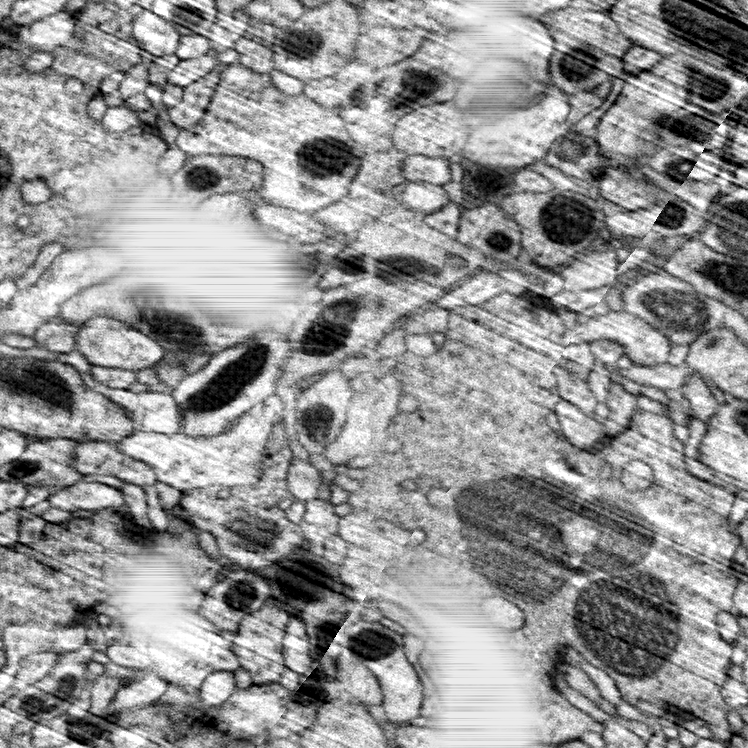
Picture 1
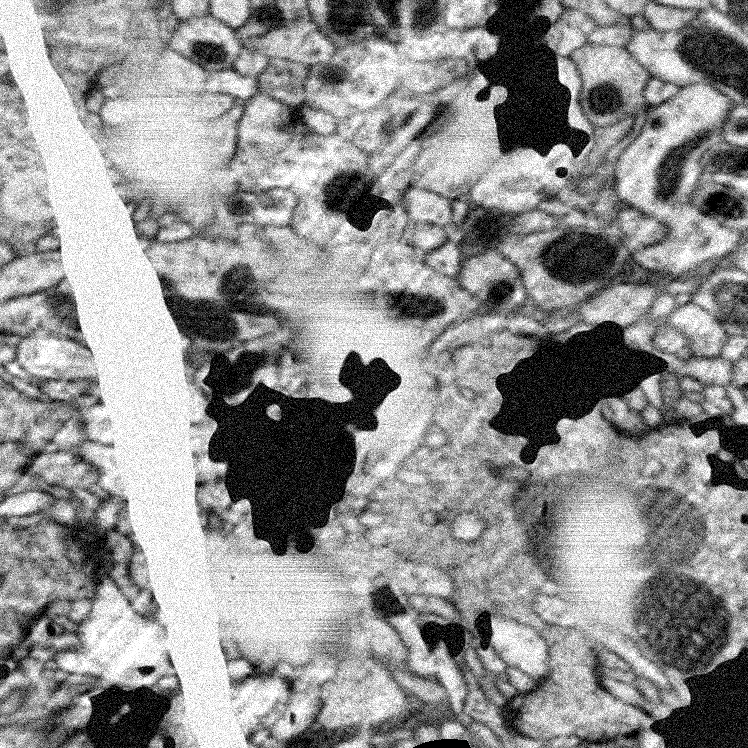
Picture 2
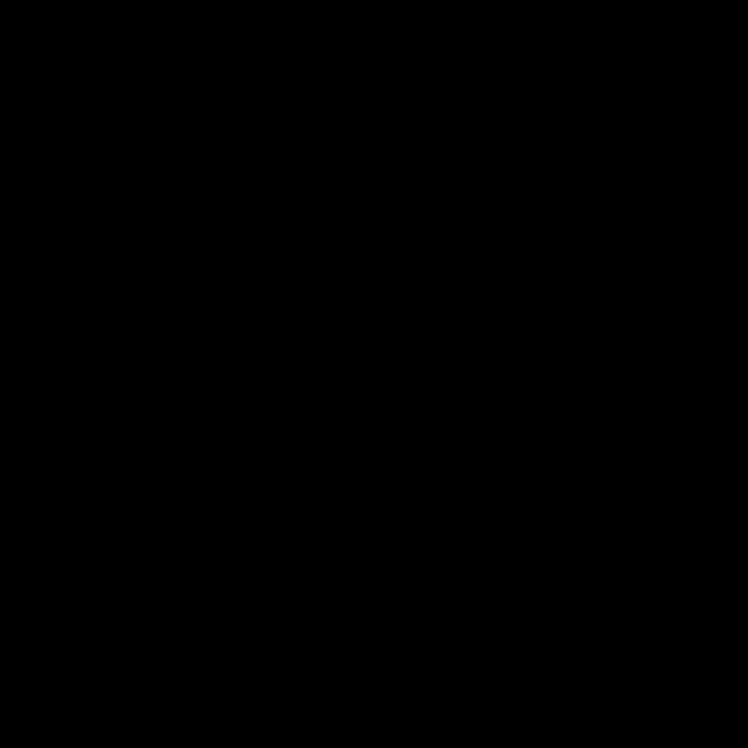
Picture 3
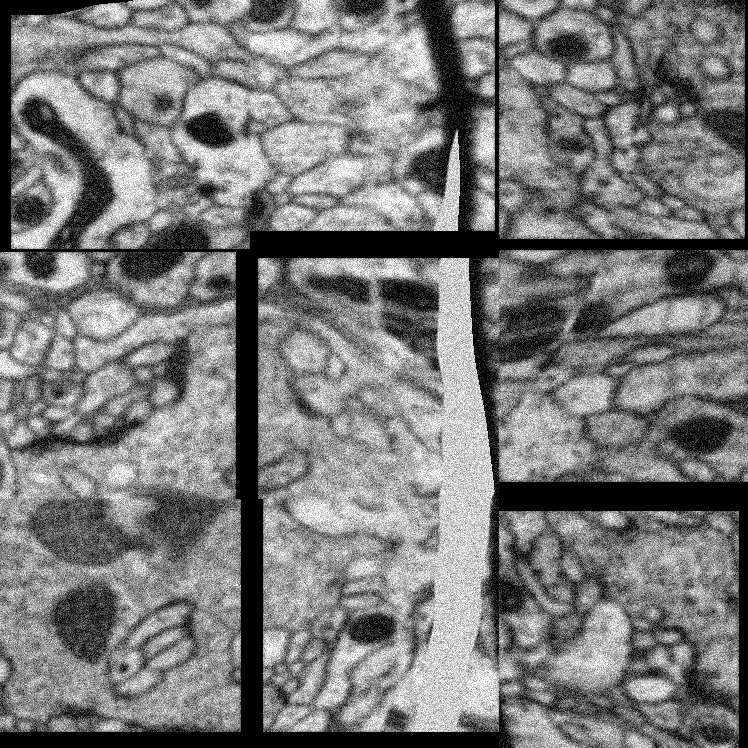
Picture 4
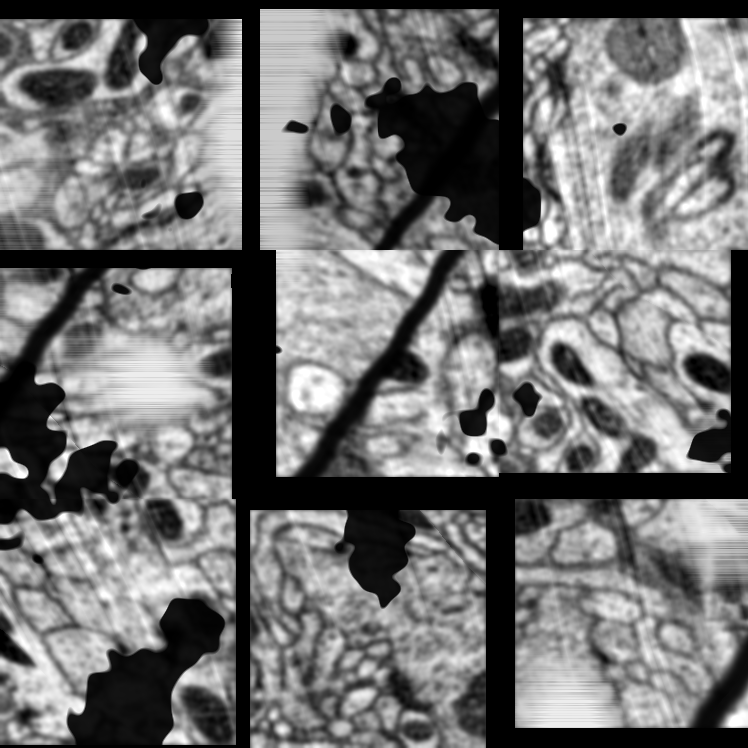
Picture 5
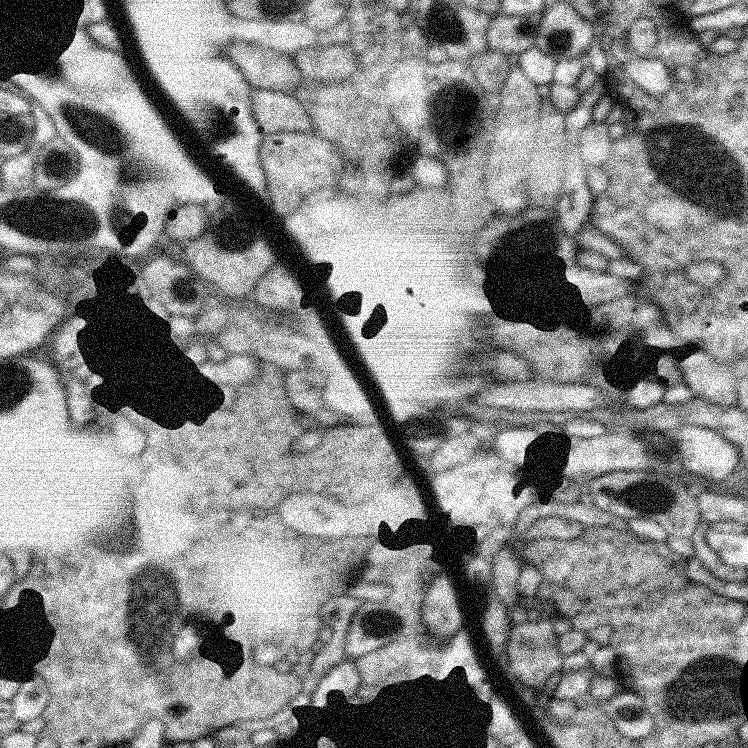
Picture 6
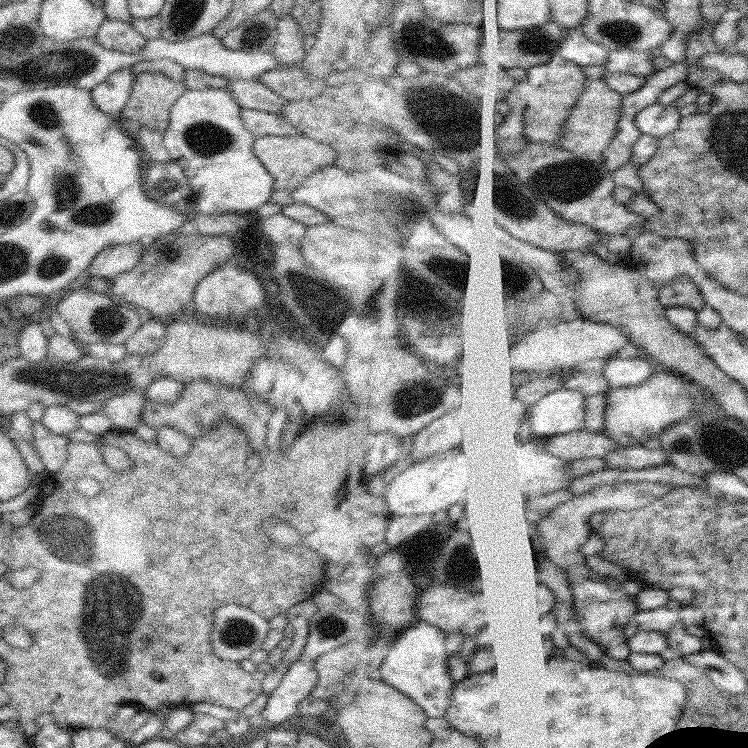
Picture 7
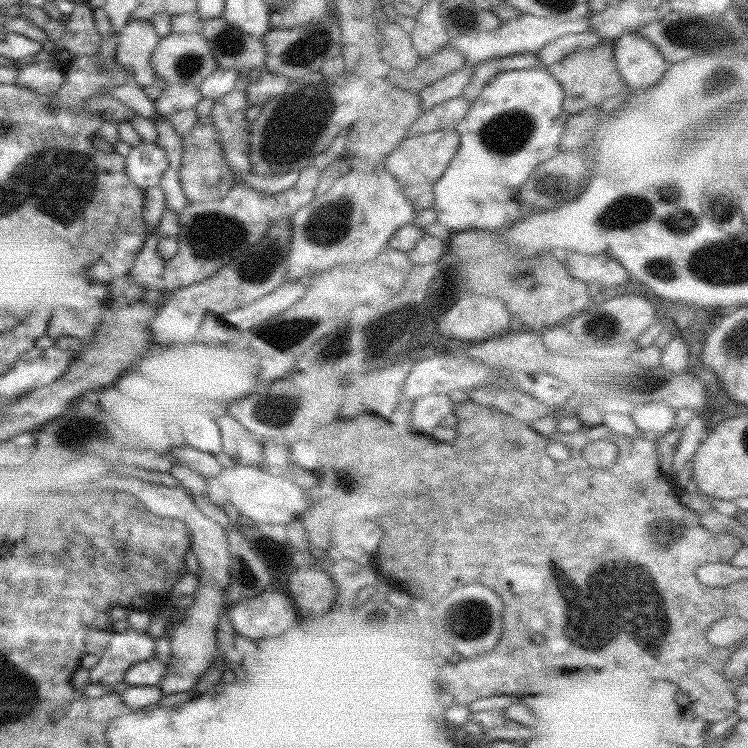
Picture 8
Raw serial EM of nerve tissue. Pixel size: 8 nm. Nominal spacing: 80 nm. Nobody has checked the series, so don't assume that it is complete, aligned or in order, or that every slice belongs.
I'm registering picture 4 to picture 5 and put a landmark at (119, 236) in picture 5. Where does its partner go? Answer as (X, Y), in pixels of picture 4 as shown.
(39, 445)

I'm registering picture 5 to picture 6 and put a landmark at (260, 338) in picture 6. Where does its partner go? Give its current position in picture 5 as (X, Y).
(558, 592)

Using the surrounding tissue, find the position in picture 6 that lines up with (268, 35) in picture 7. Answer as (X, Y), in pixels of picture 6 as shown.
(297, 10)

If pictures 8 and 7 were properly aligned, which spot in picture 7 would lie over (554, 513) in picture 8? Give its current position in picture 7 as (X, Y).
(173, 535)

